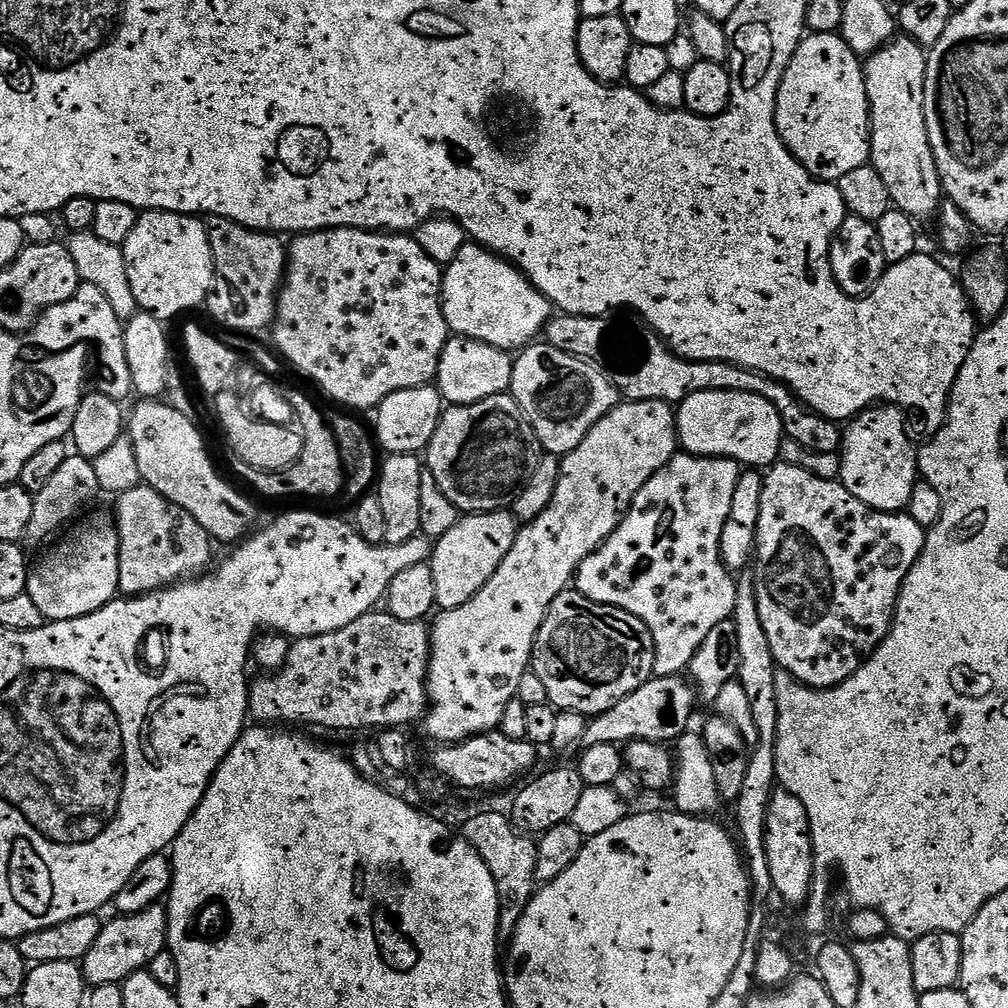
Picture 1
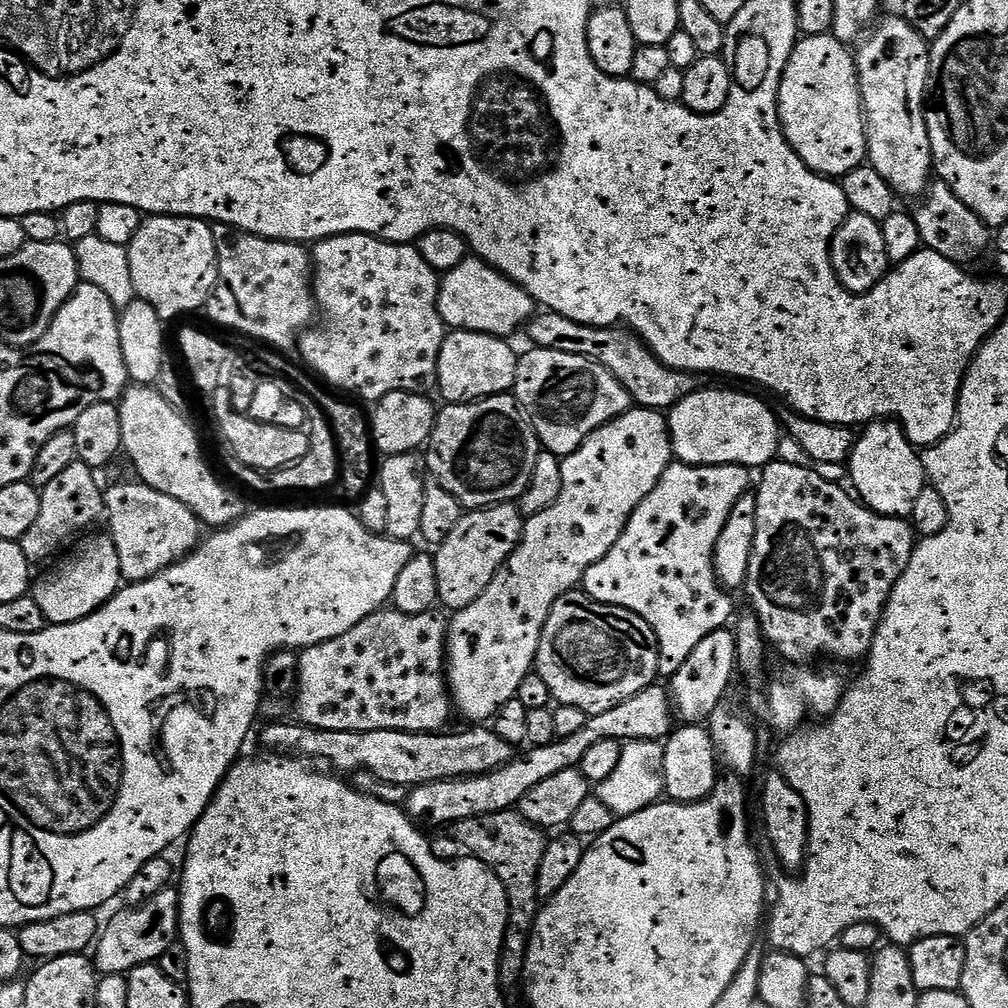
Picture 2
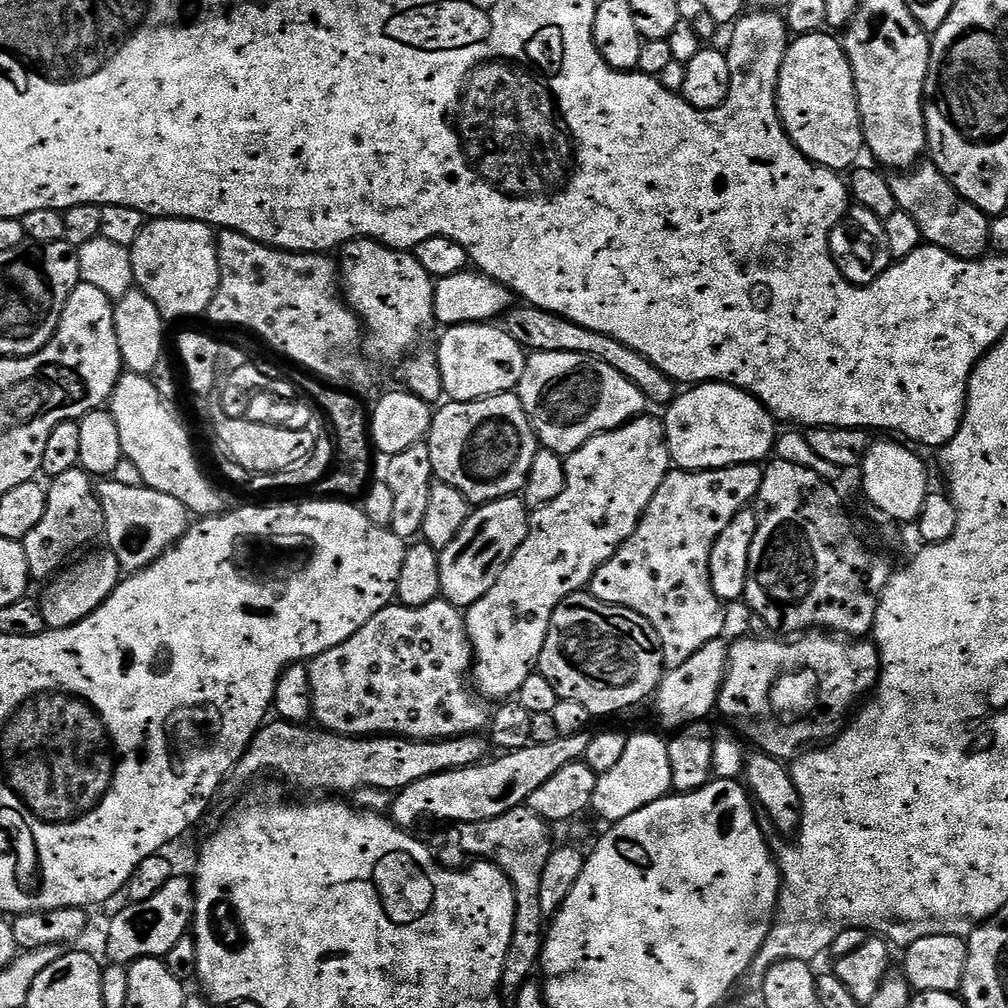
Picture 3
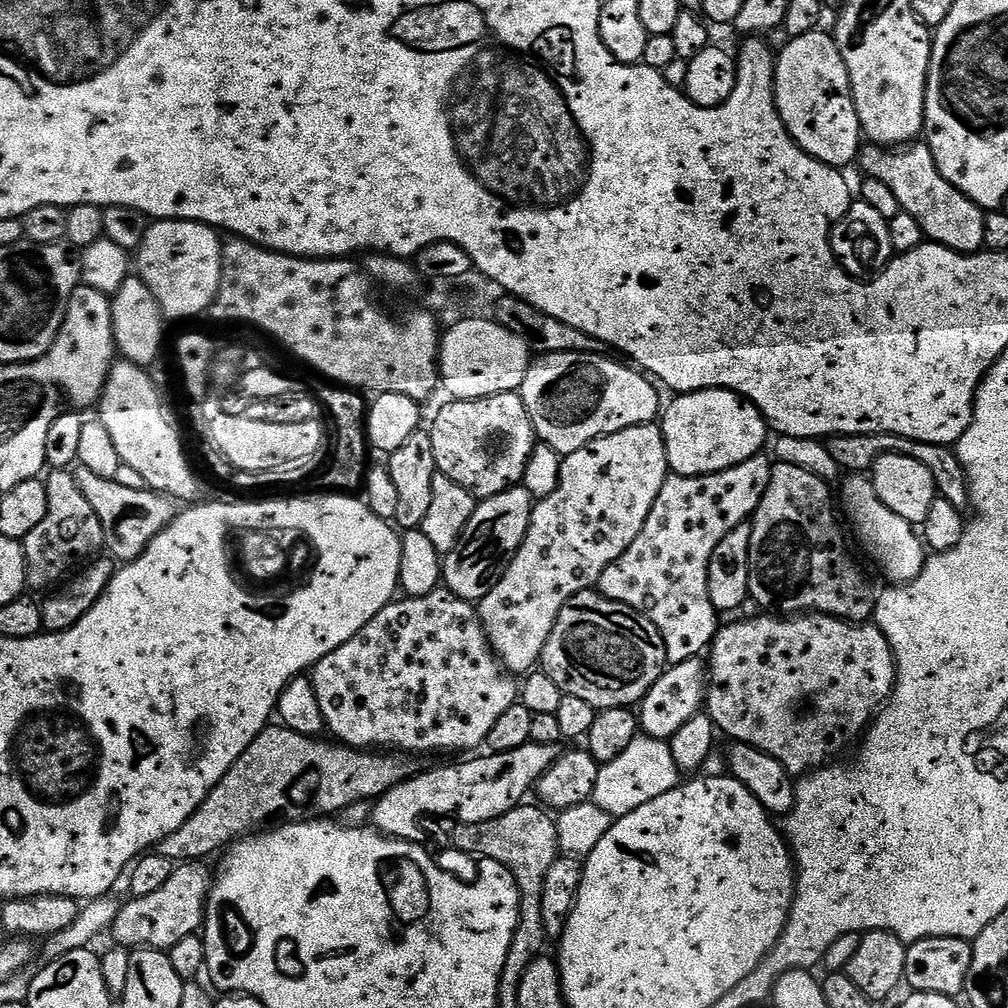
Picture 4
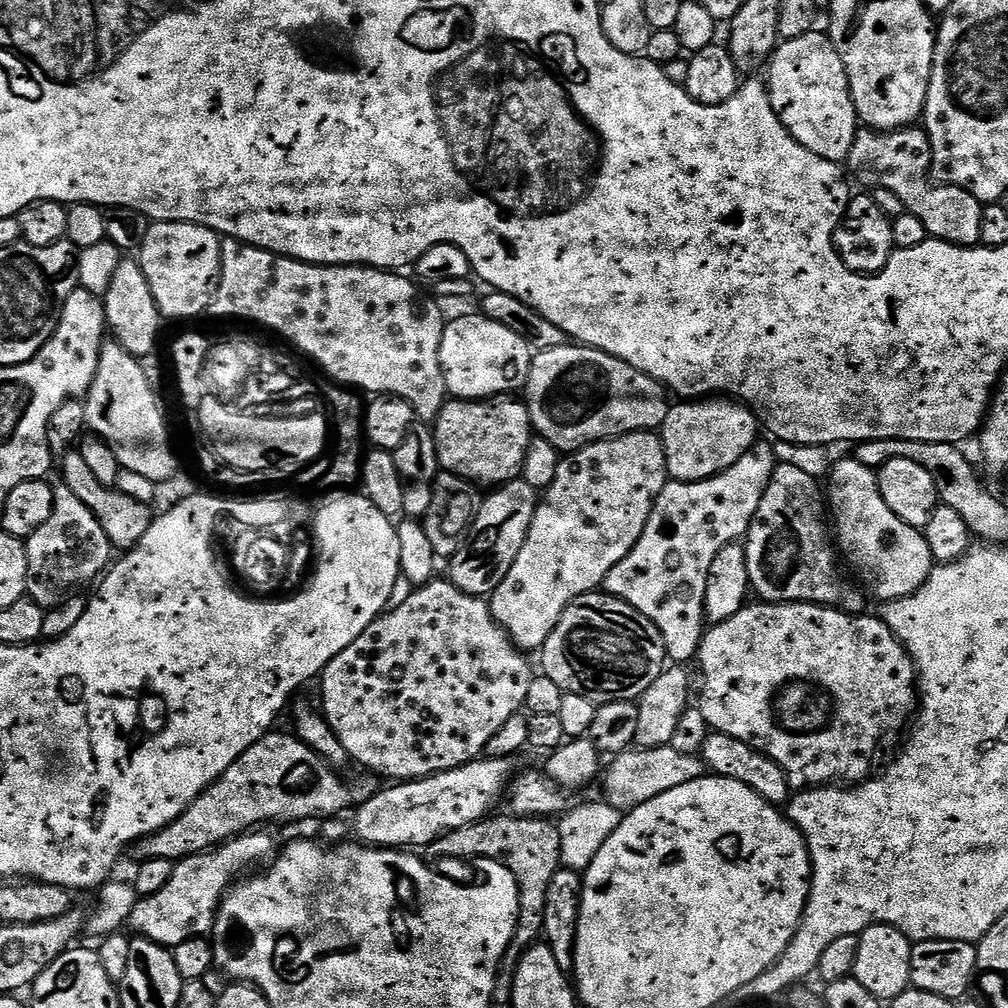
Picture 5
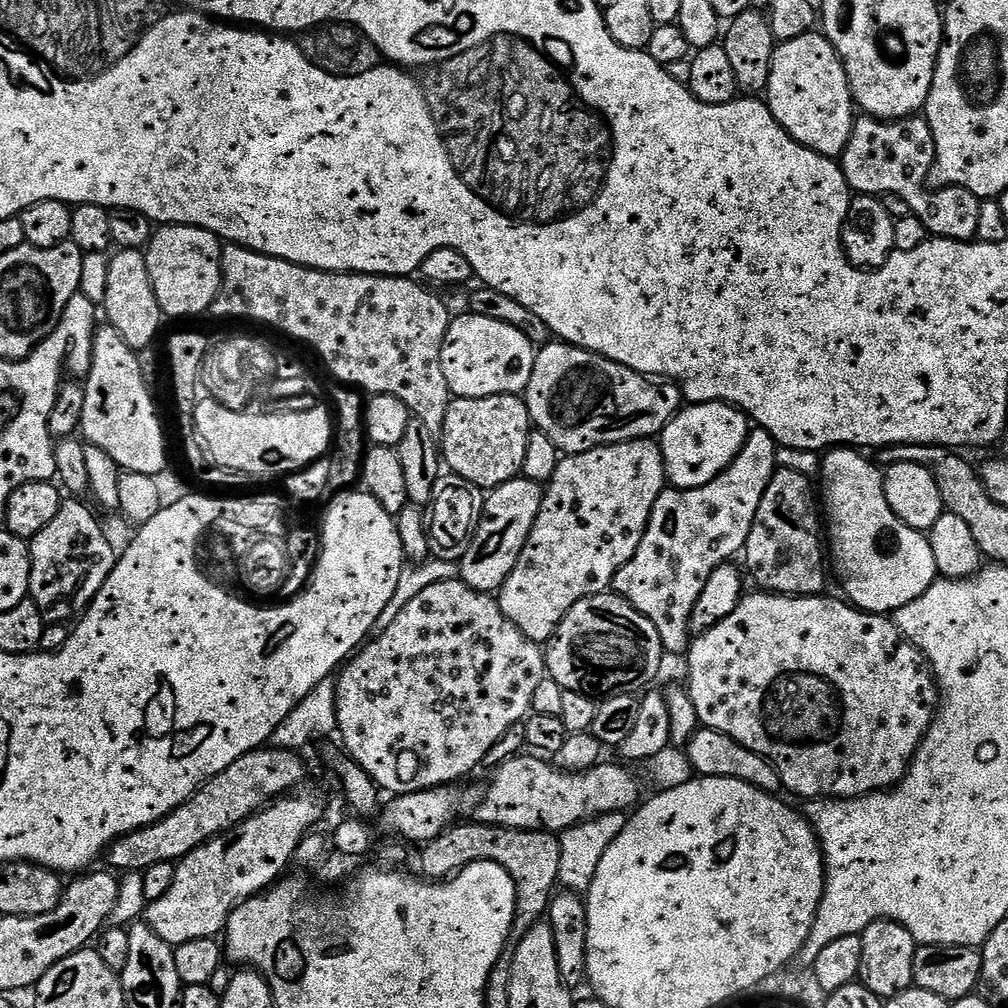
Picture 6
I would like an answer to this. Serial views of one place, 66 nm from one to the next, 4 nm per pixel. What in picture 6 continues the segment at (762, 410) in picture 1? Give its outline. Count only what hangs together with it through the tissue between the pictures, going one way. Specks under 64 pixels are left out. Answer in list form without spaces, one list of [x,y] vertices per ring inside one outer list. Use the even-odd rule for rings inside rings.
[[[706,402],[681,407],[658,437],[664,459],[664,475],[673,489],[706,486],[720,472],[734,462],[734,458],[748,441],[750,421],[733,404]]]

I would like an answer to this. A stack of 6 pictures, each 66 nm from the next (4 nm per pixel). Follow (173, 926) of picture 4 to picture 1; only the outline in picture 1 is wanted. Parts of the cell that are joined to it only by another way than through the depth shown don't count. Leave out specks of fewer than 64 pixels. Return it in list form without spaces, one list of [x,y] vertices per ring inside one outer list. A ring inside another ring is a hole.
[[[163,907],[147,908],[133,916],[123,914],[103,925],[98,934],[98,942],[90,946],[90,954],[82,961],[84,978],[89,985],[123,985],[135,972],[143,972],[166,950],[168,942],[168,913]]]

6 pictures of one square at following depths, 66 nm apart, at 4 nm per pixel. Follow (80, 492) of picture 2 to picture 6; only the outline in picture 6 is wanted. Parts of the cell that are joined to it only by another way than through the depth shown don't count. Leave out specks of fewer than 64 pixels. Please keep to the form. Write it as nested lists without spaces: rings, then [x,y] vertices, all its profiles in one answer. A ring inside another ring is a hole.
[[[80,498],[68,499],[61,503],[50,526],[33,536],[28,544],[28,557],[32,563],[28,596],[45,613],[51,616],[52,612],[51,619],[56,622],[71,621],[72,615],[75,617],[87,609],[98,590],[102,590],[106,578],[110,578],[118,559],[117,549],[112,549],[111,542],[104,537],[95,514]]]

